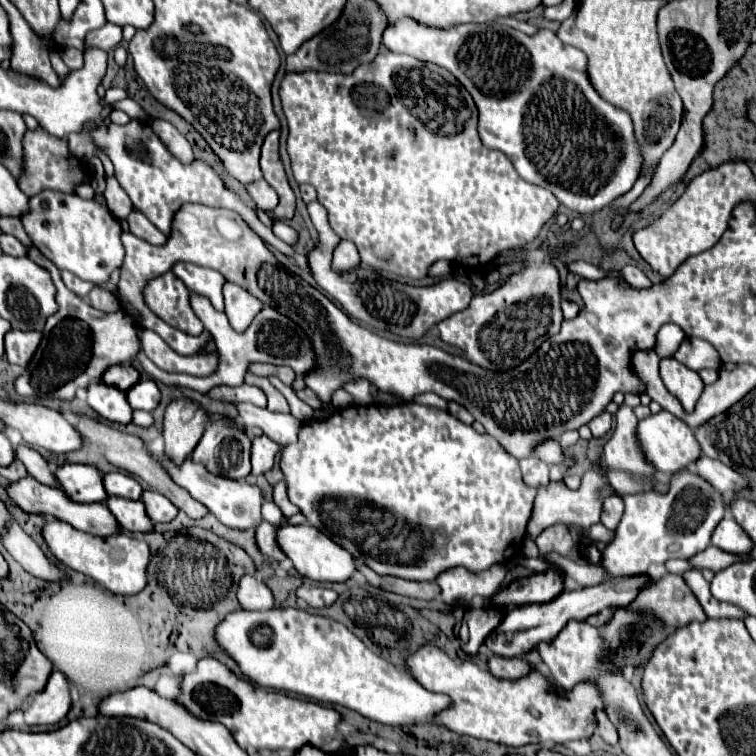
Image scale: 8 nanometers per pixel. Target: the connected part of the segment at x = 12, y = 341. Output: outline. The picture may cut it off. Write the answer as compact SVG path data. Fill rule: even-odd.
M9 331L5 335L5 353L11 365L27 367L31 361L31 355L35 355L39 343L41 343L39 331Z

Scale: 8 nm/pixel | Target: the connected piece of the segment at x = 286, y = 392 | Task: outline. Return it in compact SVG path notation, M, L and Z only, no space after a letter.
M269 377L269 381L287 399L290 407L290 413L295 418L301 422L305 422L313 418L314 410L297 397L293 388L283 384L277 377Z

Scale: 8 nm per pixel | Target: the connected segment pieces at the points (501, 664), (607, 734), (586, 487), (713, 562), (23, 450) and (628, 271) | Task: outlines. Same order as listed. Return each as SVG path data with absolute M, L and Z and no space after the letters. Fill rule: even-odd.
M489 655L487 665L489 665L489 671L501 679L519 679L527 675L531 669L531 665L521 657L509 659L509 657L499 657L499 655Z
M597 711L597 733L603 737L603 741L607 741L609 745L617 745L619 743L619 735L615 731L615 725L607 719L605 711Z
M599 463L595 465L595 469L587 471L583 475L583 483L577 491L569 491L563 483L549 483L547 487L541 487L537 497L535 497L535 505L533 505L533 515L529 519L529 525L527 525L527 533L531 539L539 537L539 533L543 529L547 529L549 525L555 525L555 523L563 523L563 525L579 525L579 527L591 527L593 523L599 523L599 509L601 509L601 501L597 497L597 489L605 483L605 479L599 475L597 471Z
M707 547L705 551L701 551L699 555L695 555L695 557L691 557L689 559L697 569L703 569L703 567L709 567L709 569L713 569L715 573L717 571L721 571L721 569L725 569L725 567L729 567L729 565L733 565L733 563L737 563L737 561L741 561L741 557L735 557L735 555L729 555L729 553L723 553L721 549L717 549L717 547Z
M21 445L21 447L17 447L17 459L27 467L29 475L35 477L39 483L49 485L49 487L57 487L59 485L57 479L55 479L55 473L49 469L45 457L39 451Z
M633 265L623 267L623 269L621 269L621 275L623 275L623 279L625 279L629 285L633 285L633 287L649 287L649 285L651 285L651 281L645 277L645 273L643 273L641 269L633 267Z

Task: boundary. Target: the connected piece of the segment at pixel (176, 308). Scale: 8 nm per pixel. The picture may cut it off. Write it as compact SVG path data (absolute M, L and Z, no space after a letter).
M172 271L151 280L145 287L145 299L151 311L165 319L171 327L199 335L203 333L203 323L189 305L189 289Z

